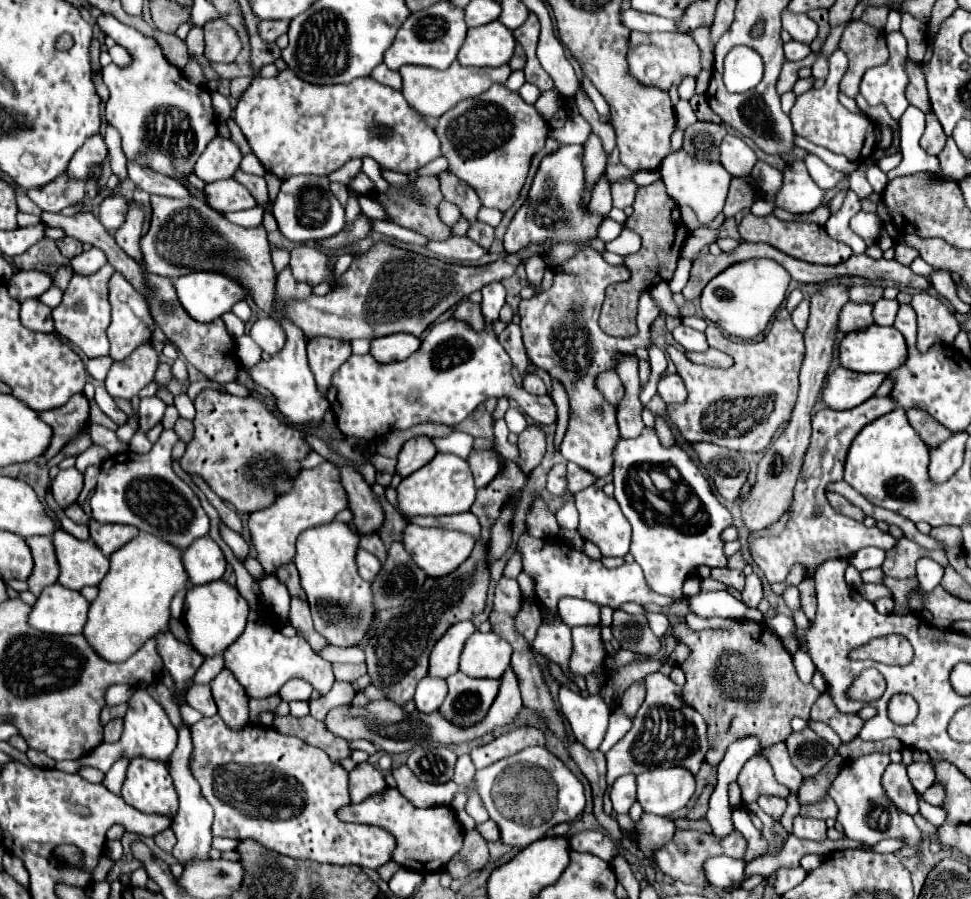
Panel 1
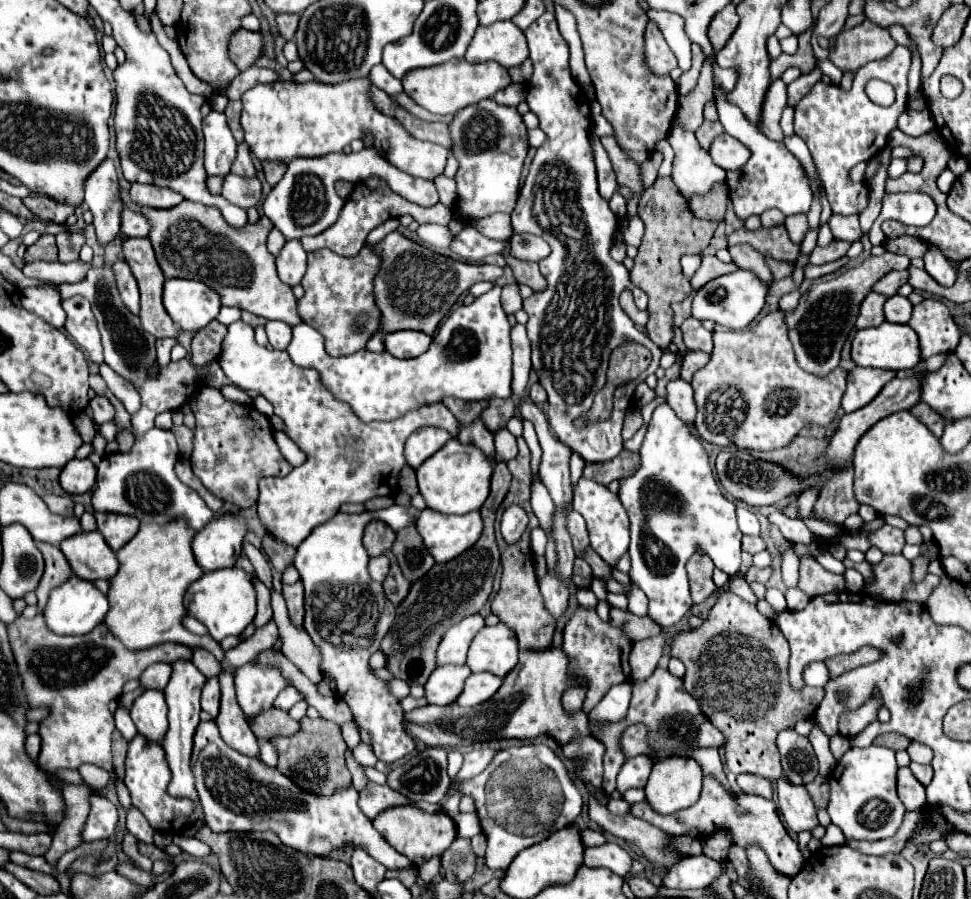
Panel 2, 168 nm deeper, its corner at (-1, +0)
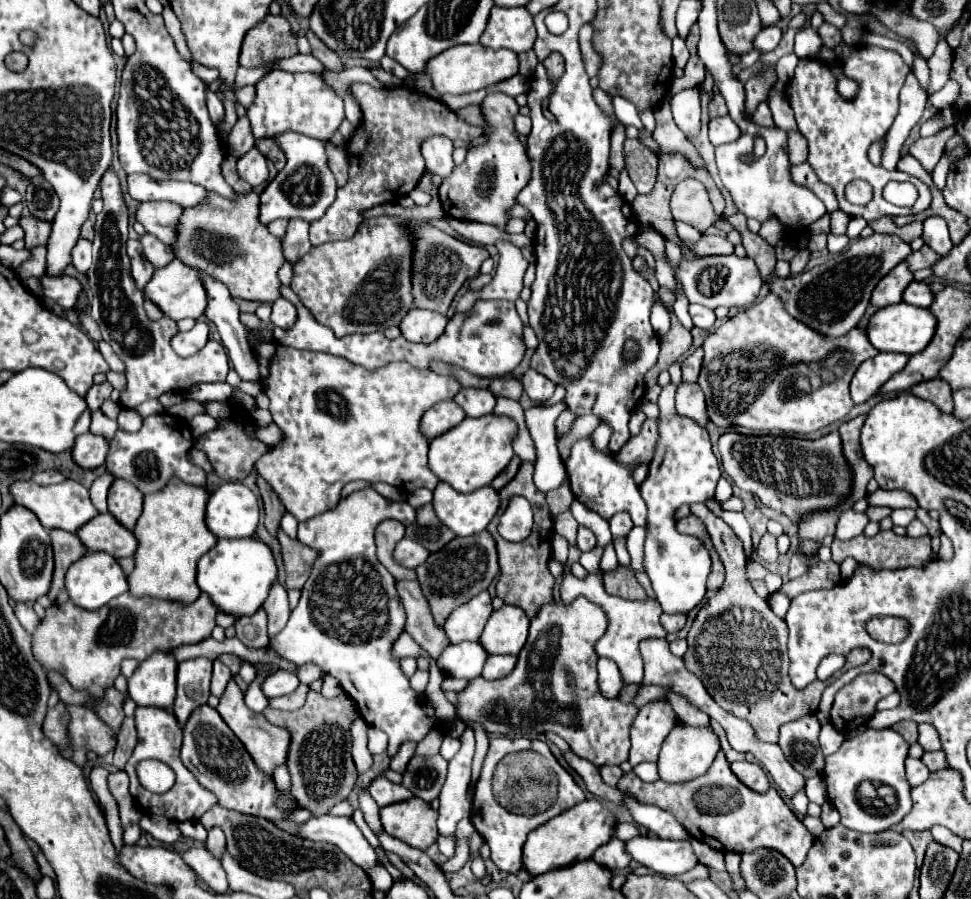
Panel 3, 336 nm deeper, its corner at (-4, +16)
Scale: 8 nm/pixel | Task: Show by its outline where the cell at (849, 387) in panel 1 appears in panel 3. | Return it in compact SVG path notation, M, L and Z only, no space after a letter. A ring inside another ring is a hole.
M881 352L875 358L869 358L863 362L853 380L851 380L851 398L855 404L867 402L871 396L879 392L879 388L899 370L905 368L909 356L907 354L893 354L893 352Z

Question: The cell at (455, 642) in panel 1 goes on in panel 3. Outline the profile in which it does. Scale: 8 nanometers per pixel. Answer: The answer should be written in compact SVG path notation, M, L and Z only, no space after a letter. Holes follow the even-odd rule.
M487 590L475 596L475 600L463 604L463 608L455 608L445 622L445 632L451 644L459 644L465 640L479 640L491 612L493 606Z

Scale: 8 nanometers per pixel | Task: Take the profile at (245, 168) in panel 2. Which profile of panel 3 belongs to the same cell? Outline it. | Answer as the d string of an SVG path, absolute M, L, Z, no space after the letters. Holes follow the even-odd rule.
M247 116L237 120L237 124L233 126L233 130L227 138L227 144L229 144L229 154L235 158L241 158L245 152L249 152L255 146L255 138L251 134Z

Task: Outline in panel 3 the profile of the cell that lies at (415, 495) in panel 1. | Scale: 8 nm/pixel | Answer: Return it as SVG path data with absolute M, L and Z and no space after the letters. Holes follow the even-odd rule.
M487 414L483 418L465 418L461 424L451 428L449 432L433 438L429 444L429 468L431 472L449 482L457 492L473 492L505 470L505 466L513 458L513 440L517 436L515 420L507 416Z

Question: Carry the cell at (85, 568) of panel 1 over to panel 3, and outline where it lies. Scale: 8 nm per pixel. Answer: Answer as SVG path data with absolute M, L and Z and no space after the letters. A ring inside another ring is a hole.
M109 512L95 516L83 528L79 528L77 534L81 536L81 542L87 546L87 550L103 550L115 558L133 556L139 544L133 532L123 528L123 524L119 524Z

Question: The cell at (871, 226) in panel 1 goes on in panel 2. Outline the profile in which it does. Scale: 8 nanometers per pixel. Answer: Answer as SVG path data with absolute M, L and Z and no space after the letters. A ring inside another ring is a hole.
M832 214L830 230L832 230L834 238L838 238L838 240L856 242L856 240L862 238L862 228L860 228L860 222L858 222L858 214L852 214L852 216Z

